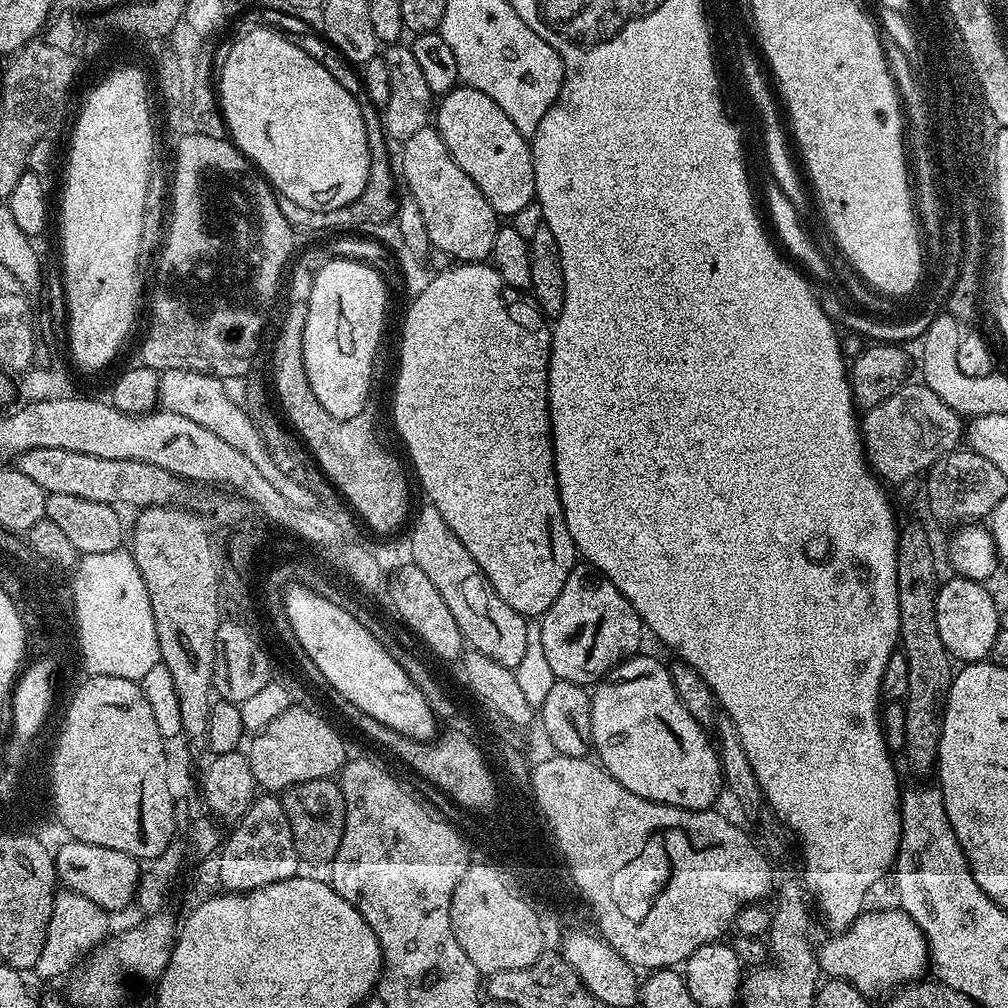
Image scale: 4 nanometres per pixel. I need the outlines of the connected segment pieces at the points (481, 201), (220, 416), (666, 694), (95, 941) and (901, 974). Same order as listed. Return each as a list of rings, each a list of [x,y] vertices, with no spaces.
[[[432,126],[417,130],[416,133],[410,134],[408,140],[403,141],[402,148],[404,148],[404,153],[400,156],[400,164],[398,160],[398,168],[402,173],[403,183],[404,180],[408,183],[407,191],[422,212],[426,230],[429,231],[431,247],[450,254],[456,262],[487,261],[492,254],[498,227],[496,211],[490,206],[490,202],[486,202],[482,190],[478,190],[474,182],[470,182],[466,170],[462,170],[462,166],[458,166],[454,158],[450,158],[450,150],[446,150],[446,142],[442,142],[440,133]]]
[[[181,368],[163,369],[159,373],[159,378],[163,399],[165,401],[168,399],[167,411],[182,414],[182,418],[191,418],[194,422],[198,422],[198,426],[206,426],[206,430],[218,434],[218,438],[230,442],[230,446],[234,446],[234,450],[242,450],[242,454],[246,454],[246,458],[250,458],[250,462],[254,462],[254,466],[258,466],[263,477],[274,484],[274,490],[278,490],[278,494],[282,494],[282,498],[293,502],[296,507],[310,508],[311,495],[306,494],[306,490],[302,486],[298,486],[290,478],[286,478],[286,474],[282,474],[282,470],[278,470],[278,466],[274,466],[268,448],[260,436],[259,428],[249,418],[243,407],[237,401],[236,404],[232,401],[231,394],[224,389],[225,381],[223,379],[207,376],[205,372],[182,370]]]
[[[644,655],[629,656],[591,689],[590,730],[595,759],[618,782],[622,782],[630,794],[638,794],[638,798],[686,810],[711,809],[722,789],[717,745],[708,741],[709,733],[694,722],[690,710],[682,706],[678,690],[674,690],[669,665]]]
[[[67,890],[57,891],[50,914],[50,926],[46,930],[46,946],[42,946],[42,954],[34,969],[35,975],[63,977],[71,973],[93,948],[104,943],[110,932],[108,920],[109,913],[102,906],[90,902],[90,898],[82,898],[82,894]]]
[[[899,906],[880,908],[877,912],[865,910],[846,931],[837,932],[828,939],[832,940],[818,948],[821,973],[834,980],[850,982],[869,998],[883,997],[905,984],[919,981],[930,968],[928,940],[918,922]]]

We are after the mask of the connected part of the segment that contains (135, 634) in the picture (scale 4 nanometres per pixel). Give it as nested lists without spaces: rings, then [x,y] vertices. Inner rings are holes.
[[[123,547],[110,550],[106,554],[86,554],[80,556],[74,565],[72,577],[73,600],[76,603],[76,631],[78,644],[80,640],[80,656],[84,664],[94,676],[103,676],[113,670],[138,668],[148,671],[161,663],[158,634],[154,626],[154,610],[150,610],[150,594],[146,594],[146,582],[142,582],[142,574],[138,574],[138,566],[134,562],[131,551]]]

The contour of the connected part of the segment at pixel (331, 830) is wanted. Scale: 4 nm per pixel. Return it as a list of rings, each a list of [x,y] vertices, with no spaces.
[[[329,778],[295,784],[292,788],[284,789],[282,801],[299,859],[304,862],[309,860],[312,864],[332,861],[338,850],[338,842],[342,842],[342,830],[346,822],[346,806],[339,783]]]

